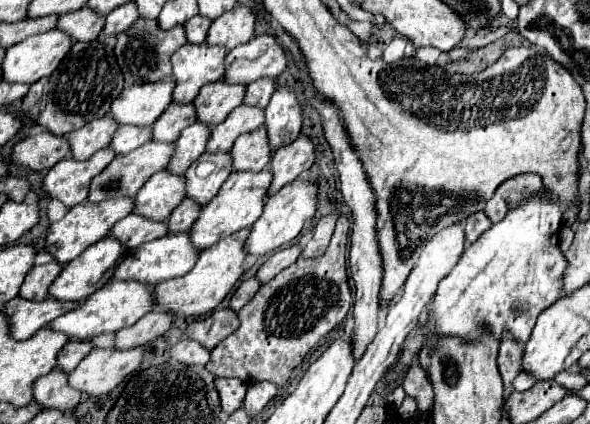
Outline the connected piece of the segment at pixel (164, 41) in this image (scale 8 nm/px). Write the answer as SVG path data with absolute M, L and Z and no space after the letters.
M138 17L130 31L124 31L122 35L118 35L118 43L116 43L116 57L118 57L118 65L122 69L122 75L126 79L126 85L136 85L136 83L152 83L152 81L160 81L166 79L170 75L170 55L174 55L174 51L178 47L182 47L186 43L186 31L184 25L172 27L170 31L162 31L158 27L158 19L142 19Z

